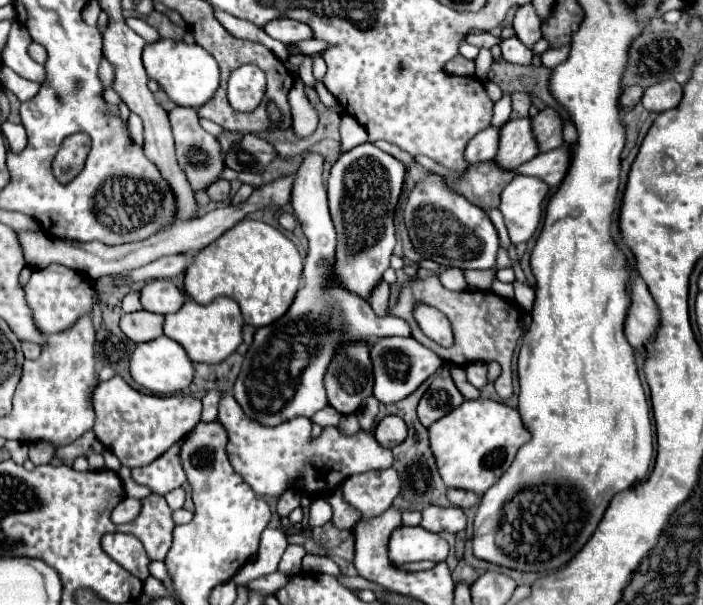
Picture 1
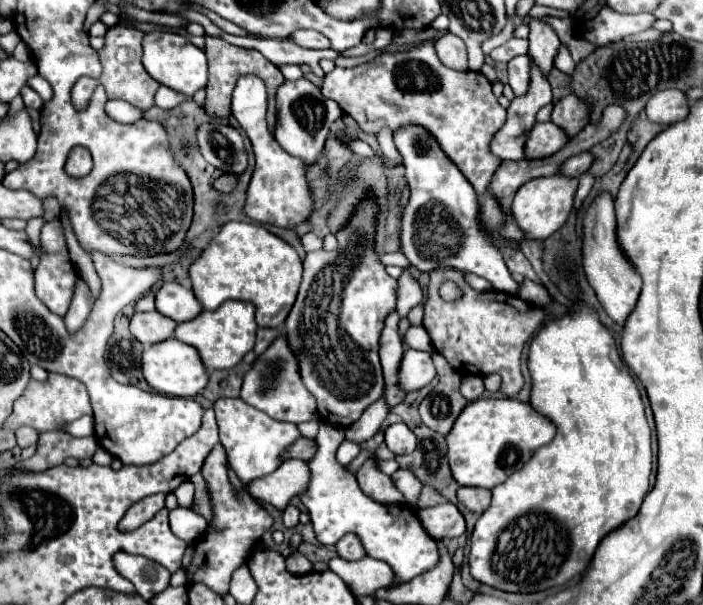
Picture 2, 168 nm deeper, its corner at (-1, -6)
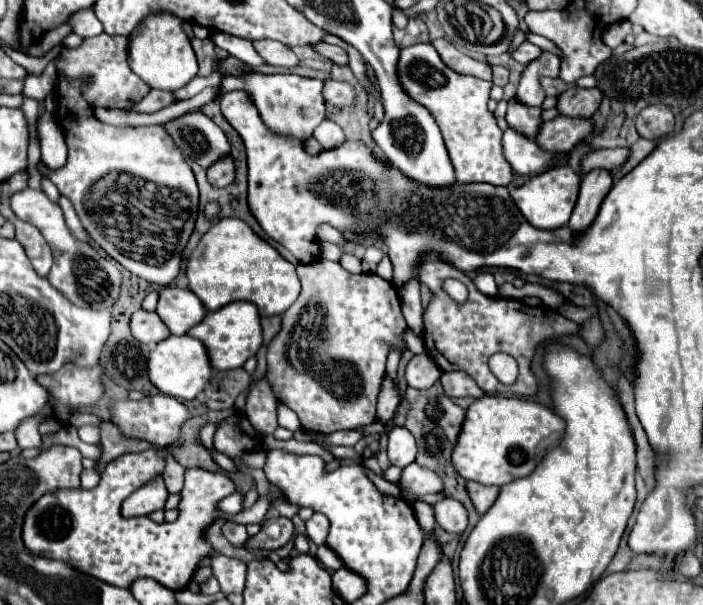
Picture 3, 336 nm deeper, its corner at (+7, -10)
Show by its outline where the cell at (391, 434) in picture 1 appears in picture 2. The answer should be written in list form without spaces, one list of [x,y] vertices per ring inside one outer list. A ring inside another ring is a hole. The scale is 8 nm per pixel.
[[[405,423],[389,425],[385,431],[385,443],[391,453],[395,455],[409,455],[417,447],[417,437]]]

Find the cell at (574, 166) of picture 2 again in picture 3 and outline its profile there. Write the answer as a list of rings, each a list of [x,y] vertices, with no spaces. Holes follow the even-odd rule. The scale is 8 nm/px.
[[[623,147],[623,149],[595,149],[595,151],[589,151],[589,153],[583,155],[581,169],[583,169],[583,175],[593,171],[593,169],[611,171],[611,169],[623,165],[627,157],[629,157],[627,147]]]

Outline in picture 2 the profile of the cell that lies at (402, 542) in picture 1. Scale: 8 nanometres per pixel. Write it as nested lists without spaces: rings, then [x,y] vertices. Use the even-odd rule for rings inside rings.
[[[321,423],[319,435],[317,435],[317,443],[319,443],[317,455],[311,461],[307,461],[311,479],[307,489],[299,493],[299,499],[309,509],[317,541],[323,545],[329,545],[329,541],[339,541],[343,535],[353,533],[359,537],[369,557],[381,559],[393,569],[395,573],[393,585],[407,583],[415,575],[421,575],[423,571],[427,571],[429,567],[437,563],[437,543],[423,529],[417,515],[413,515],[415,509],[411,509],[407,503],[383,505],[373,501],[359,489],[355,473],[351,473],[345,465],[341,465],[335,459],[337,447],[341,445],[343,439],[345,439],[345,433],[341,427]],[[387,513],[397,513],[397,515],[387,519]]]

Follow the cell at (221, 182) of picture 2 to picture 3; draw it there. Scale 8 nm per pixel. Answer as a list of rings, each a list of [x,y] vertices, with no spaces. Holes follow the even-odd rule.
[[[225,157],[221,159],[221,163],[215,163],[213,167],[207,169],[207,181],[213,187],[227,187],[233,179],[235,179],[235,167],[231,157]]]

